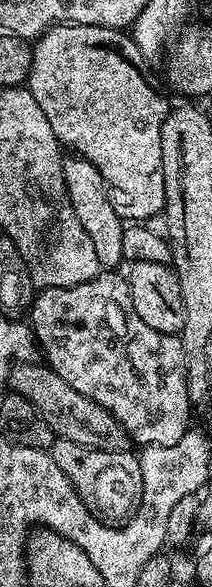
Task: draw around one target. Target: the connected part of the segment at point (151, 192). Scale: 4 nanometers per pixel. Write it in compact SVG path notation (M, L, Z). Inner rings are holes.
M81 23L57 25L49 27L43 35L35 40L32 48L32 64L30 65L30 73L26 84L29 93L34 97L34 101L38 101L38 105L42 105L42 113L46 113L46 121L50 121L50 129L54 129L60 144L67 150L69 147L72 150L69 152L75 153L79 158L90 161L90 165L94 165L94 169L98 169L98 173L102 173L102 177L108 182L108 186L113 192L121 191L132 202L119 208L120 218L125 221L148 221L151 215L157 214L159 216L164 209L162 125L165 117L168 116L170 103L167 103L160 96L159 89L148 80L148 75L144 72L148 65L150 65L149 60L139 51L133 36L123 30L114 27L82 25Z

